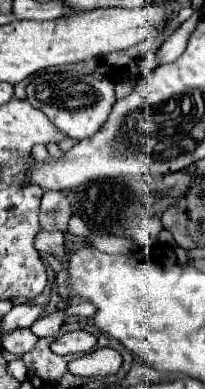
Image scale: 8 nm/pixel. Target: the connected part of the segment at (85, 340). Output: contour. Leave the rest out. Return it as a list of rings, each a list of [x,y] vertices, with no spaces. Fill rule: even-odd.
[[[72,331],[72,333],[58,337],[50,349],[54,353],[68,355],[68,353],[90,353],[94,347],[96,347],[94,335],[90,335],[88,331]]]

